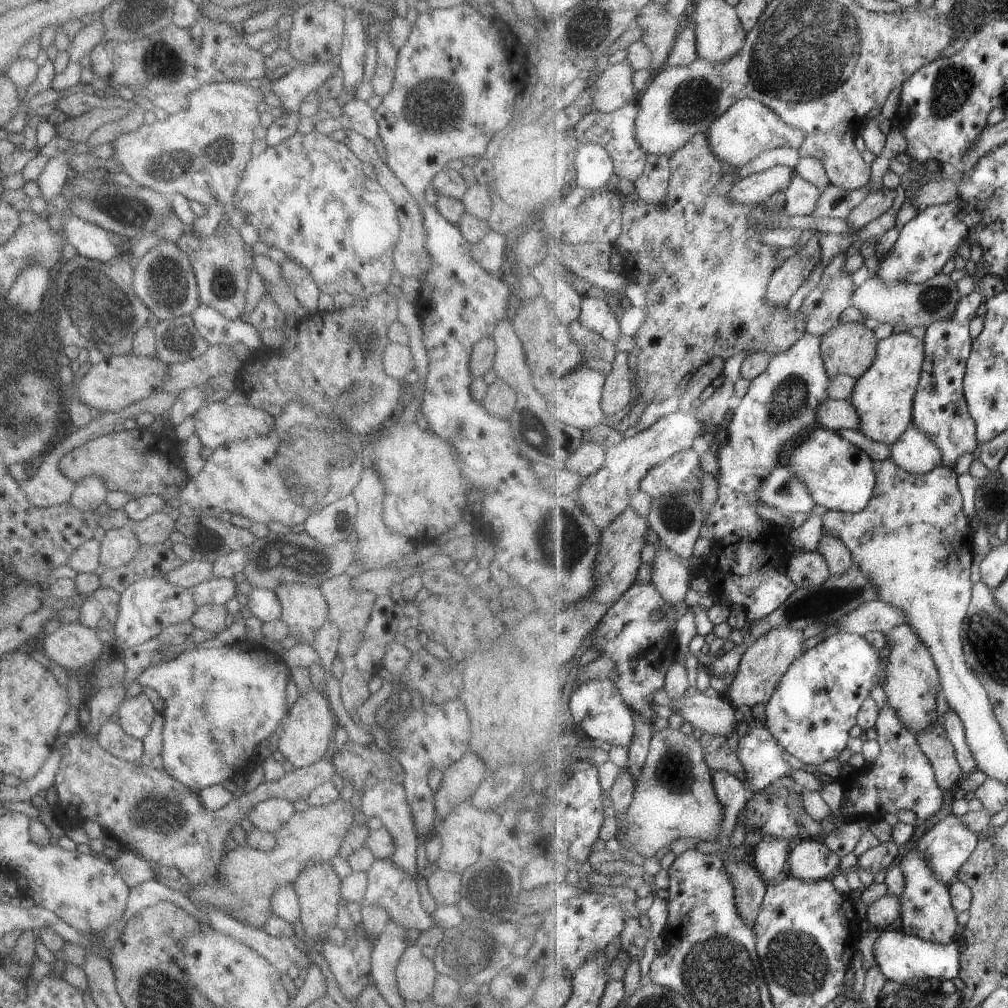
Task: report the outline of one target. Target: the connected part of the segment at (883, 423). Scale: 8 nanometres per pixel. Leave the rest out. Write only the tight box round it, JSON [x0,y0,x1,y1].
[851,332,925,446]

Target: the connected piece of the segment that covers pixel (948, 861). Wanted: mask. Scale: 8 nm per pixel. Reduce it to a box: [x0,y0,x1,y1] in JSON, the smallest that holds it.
[916,814,980,882]

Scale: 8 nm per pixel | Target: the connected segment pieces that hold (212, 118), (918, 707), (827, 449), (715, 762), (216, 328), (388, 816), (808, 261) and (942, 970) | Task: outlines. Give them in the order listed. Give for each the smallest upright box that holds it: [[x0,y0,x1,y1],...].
[[109,81,264,208],[882,624,942,735],[789,427,877,512],[700,732,747,781],[189,303,263,352],[358,779,417,877],[766,254,821,308],[874,928,962,984]]

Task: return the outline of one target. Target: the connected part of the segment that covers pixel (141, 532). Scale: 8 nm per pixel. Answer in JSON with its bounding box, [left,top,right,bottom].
[129,511,174,545]

